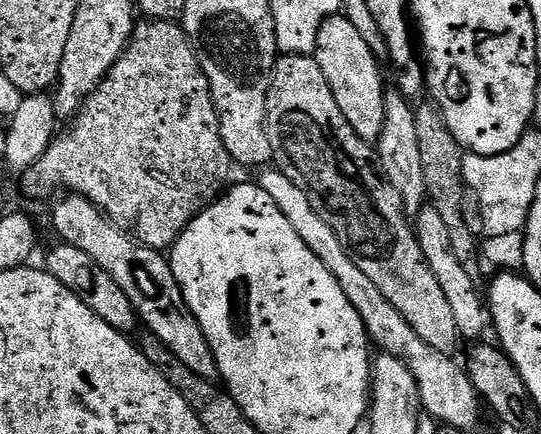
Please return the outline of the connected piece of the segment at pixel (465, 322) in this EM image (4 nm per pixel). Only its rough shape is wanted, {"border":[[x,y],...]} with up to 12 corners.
{"border":[[425,206],[414,231],[454,326],[479,341],[490,324],[486,300],[462,270],[450,229]]}

